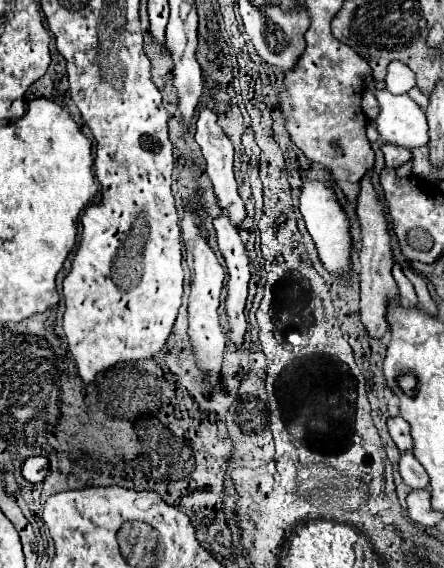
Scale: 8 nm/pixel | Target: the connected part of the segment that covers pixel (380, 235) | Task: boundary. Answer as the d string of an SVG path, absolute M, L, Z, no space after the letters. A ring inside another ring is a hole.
M368 170L362 180L360 180L360 196L358 196L358 206L356 206L356 216L360 222L360 230L362 230L362 244L358 250L358 260L360 260L360 322L364 324L364 328L368 330L370 338L384 338L386 334L386 304L388 304L388 296L394 298L394 294L398 294L398 286L390 274L392 270L392 248L390 248L390 232L388 232L388 222L382 210L382 202L380 202L380 194L374 190L372 182L370 182L370 174L372 170Z

